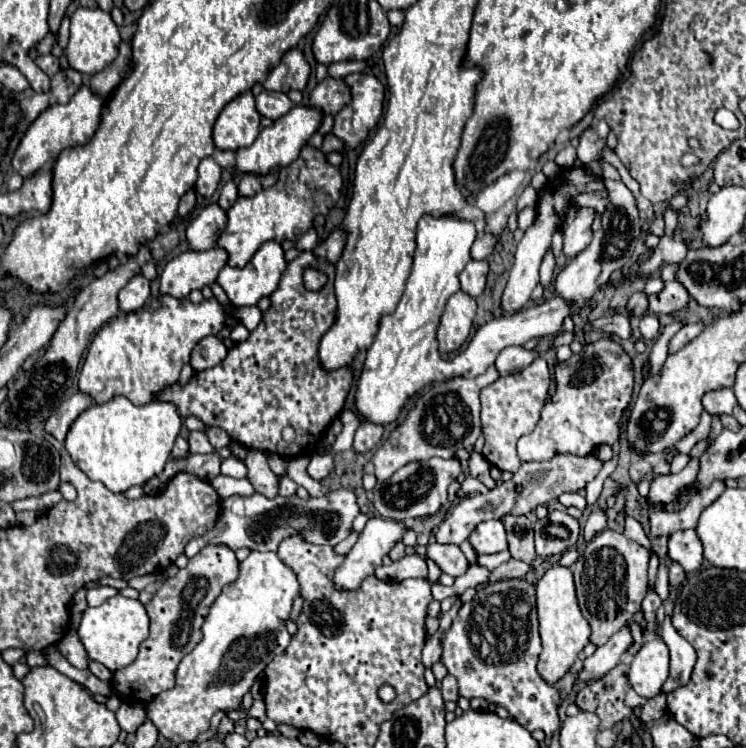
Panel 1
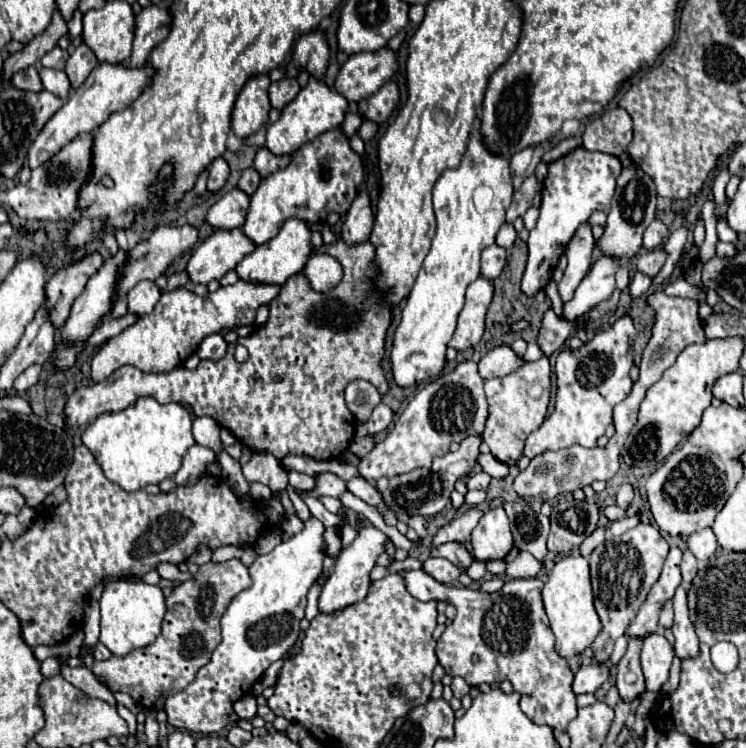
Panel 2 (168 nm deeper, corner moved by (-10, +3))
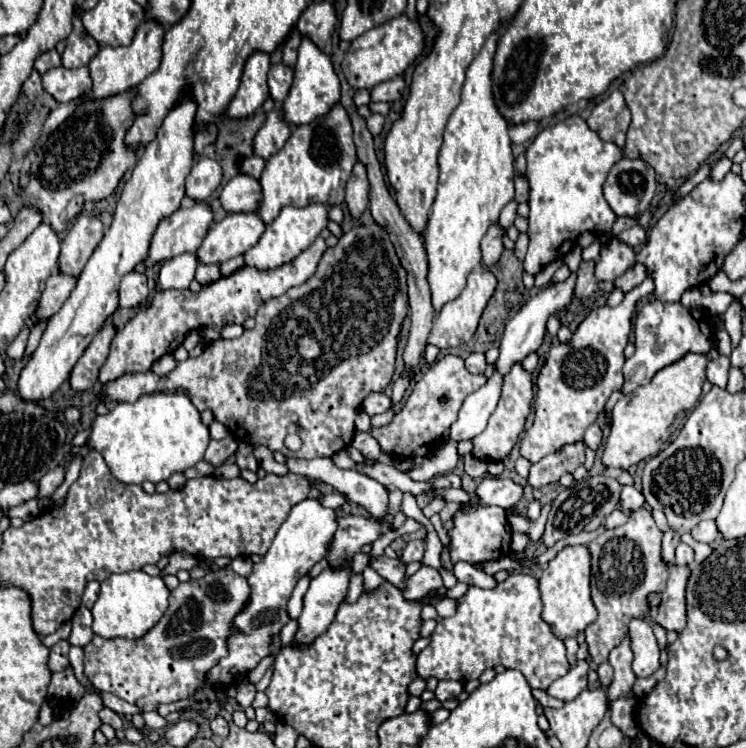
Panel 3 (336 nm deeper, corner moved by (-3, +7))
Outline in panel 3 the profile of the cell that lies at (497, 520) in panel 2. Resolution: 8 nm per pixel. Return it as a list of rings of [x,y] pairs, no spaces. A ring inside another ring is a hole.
[[[480,507],[472,509],[472,513],[460,513],[456,517],[454,527],[450,529],[450,557],[452,563],[468,561],[468,563],[482,563],[490,559],[500,559],[510,553],[510,537],[512,529],[506,519],[506,511],[500,507]]]

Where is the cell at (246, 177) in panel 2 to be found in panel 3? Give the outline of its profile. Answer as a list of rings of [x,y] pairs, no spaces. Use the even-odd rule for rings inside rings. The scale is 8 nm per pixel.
[[[248,157],[248,159],[244,159],[242,165],[240,165],[240,173],[258,179],[260,173],[262,173],[262,169],[264,169],[264,165],[266,165],[264,159],[260,159],[260,157]]]

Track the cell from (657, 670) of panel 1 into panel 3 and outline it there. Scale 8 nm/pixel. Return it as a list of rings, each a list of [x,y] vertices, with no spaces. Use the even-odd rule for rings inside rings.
[[[632,619],[628,635],[632,641],[632,653],[634,653],[634,663],[632,663],[634,675],[650,677],[660,667],[660,647],[656,643],[650,623],[642,619]]]

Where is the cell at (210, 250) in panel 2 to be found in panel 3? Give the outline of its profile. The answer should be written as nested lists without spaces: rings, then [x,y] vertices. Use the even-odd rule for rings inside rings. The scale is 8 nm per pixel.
[[[230,213],[220,223],[214,223],[196,251],[202,265],[224,263],[242,255],[258,243],[266,225],[256,213]]]

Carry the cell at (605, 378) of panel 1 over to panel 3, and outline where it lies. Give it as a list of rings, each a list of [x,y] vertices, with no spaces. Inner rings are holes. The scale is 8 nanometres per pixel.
[[[646,277],[638,287],[628,291],[618,307],[598,307],[594,309],[574,331],[572,345],[568,343],[568,355],[554,355],[554,345],[538,373],[538,393],[536,393],[536,413],[534,423],[526,431],[520,443],[520,455],[530,463],[540,461],[556,449],[582,441],[586,427],[590,427],[598,413],[604,409],[608,397],[622,387],[622,365],[624,347],[628,343],[628,333],[632,329],[632,313],[636,303],[654,291],[654,279]]]

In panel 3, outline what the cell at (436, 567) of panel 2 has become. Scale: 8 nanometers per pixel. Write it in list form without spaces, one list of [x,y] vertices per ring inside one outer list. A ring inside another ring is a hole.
[[[422,565],[412,577],[408,577],[408,589],[404,589],[404,597],[408,597],[410,601],[420,601],[440,585],[442,585],[440,571],[434,567]]]

